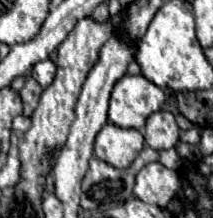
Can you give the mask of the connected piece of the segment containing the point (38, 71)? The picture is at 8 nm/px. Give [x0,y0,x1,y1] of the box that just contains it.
[33,59,55,87]

